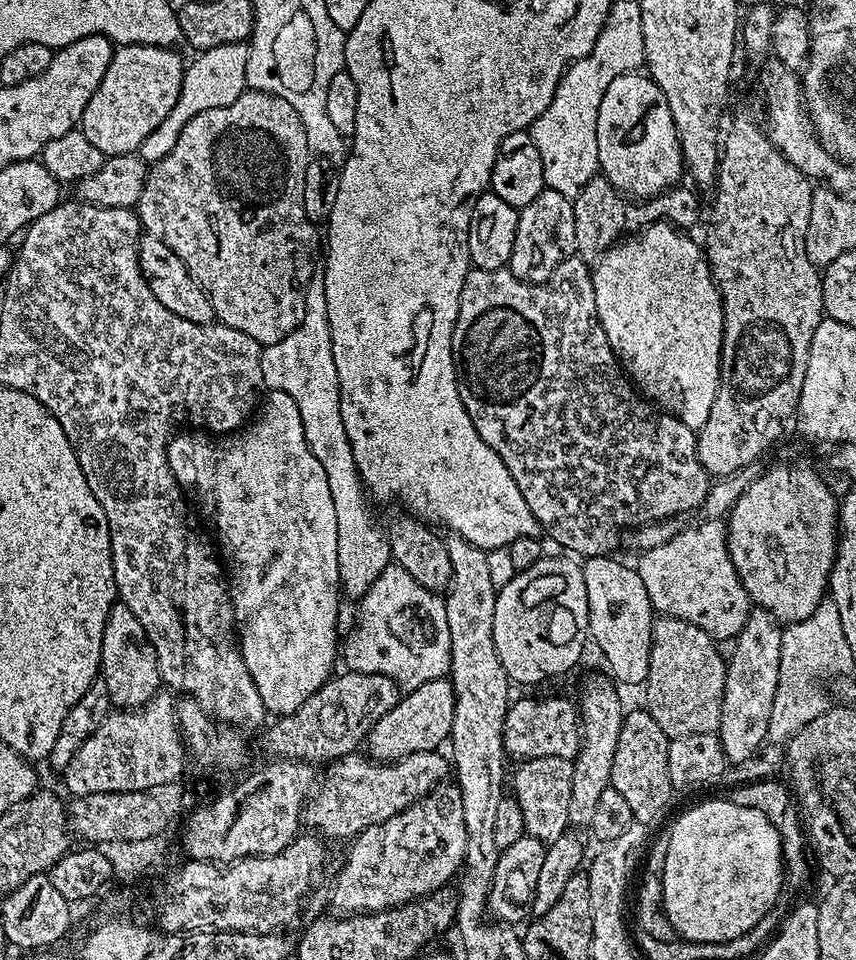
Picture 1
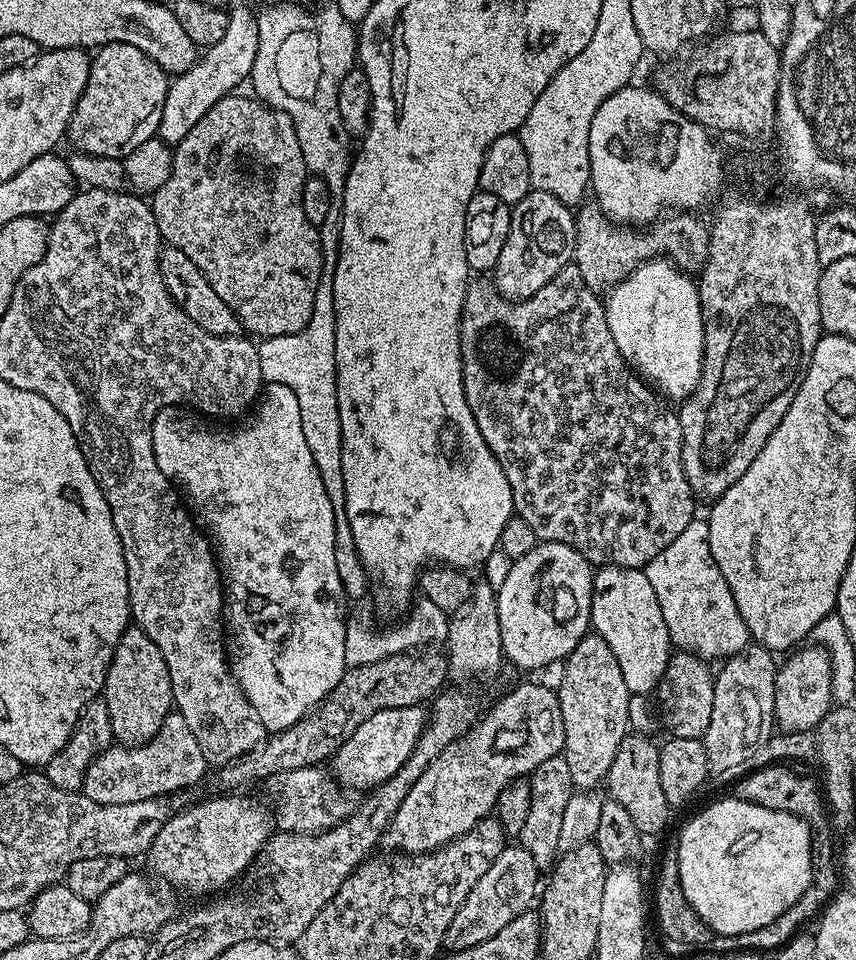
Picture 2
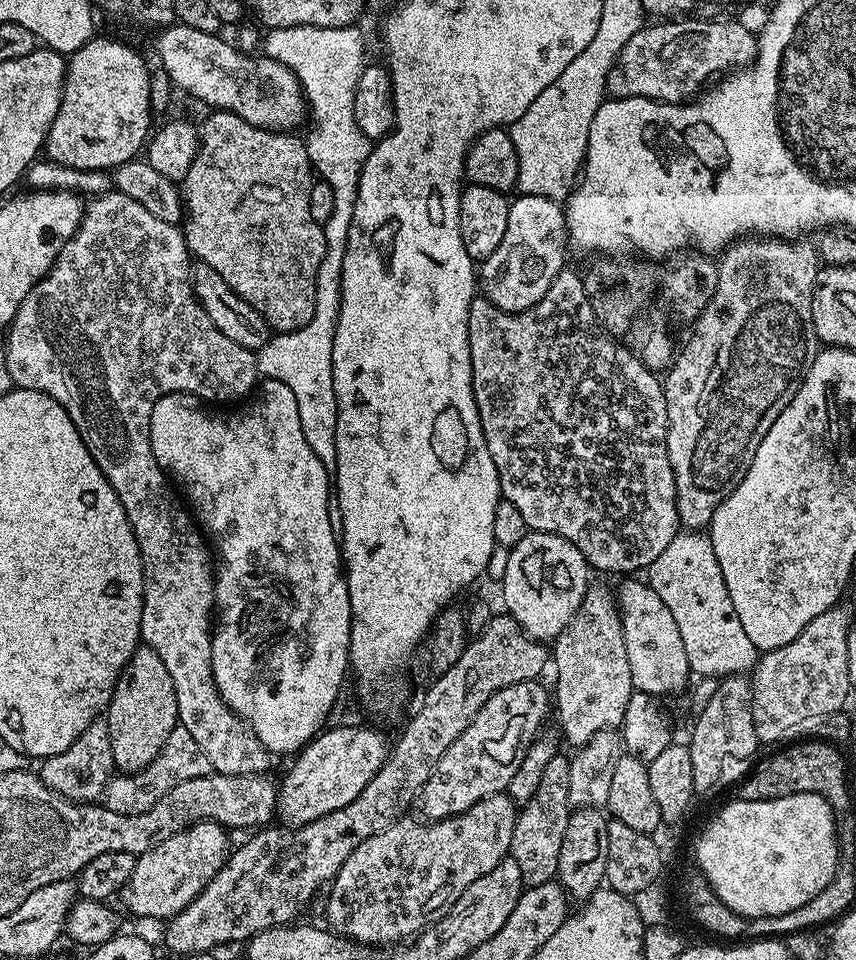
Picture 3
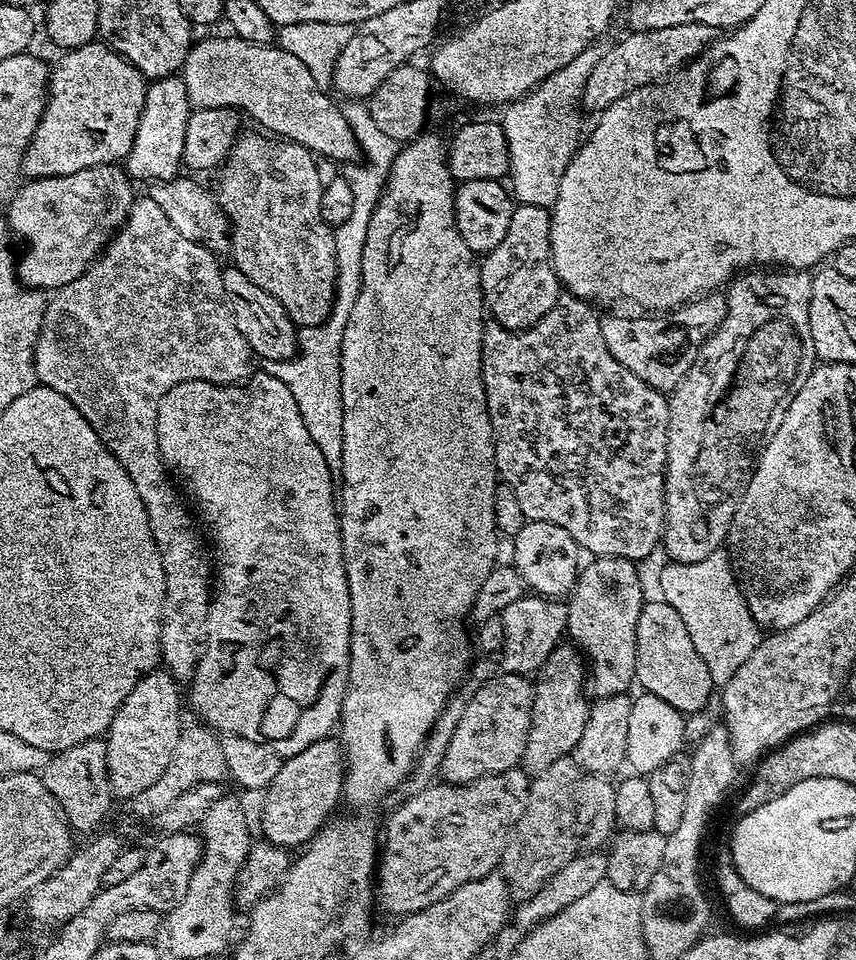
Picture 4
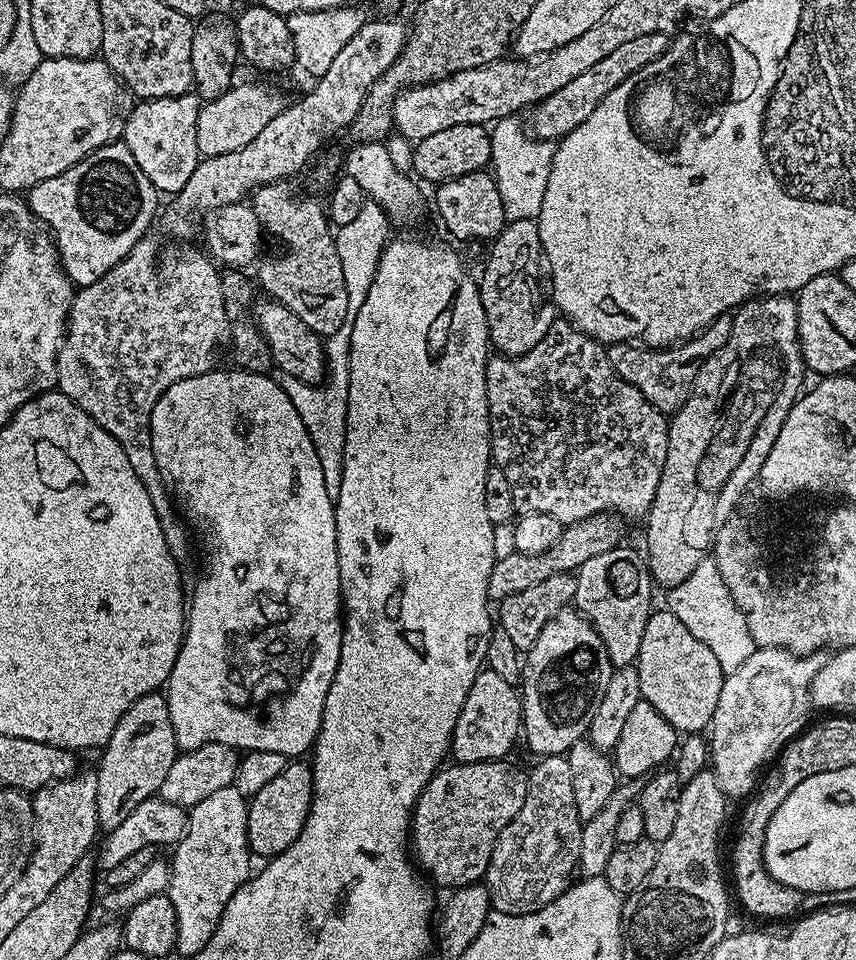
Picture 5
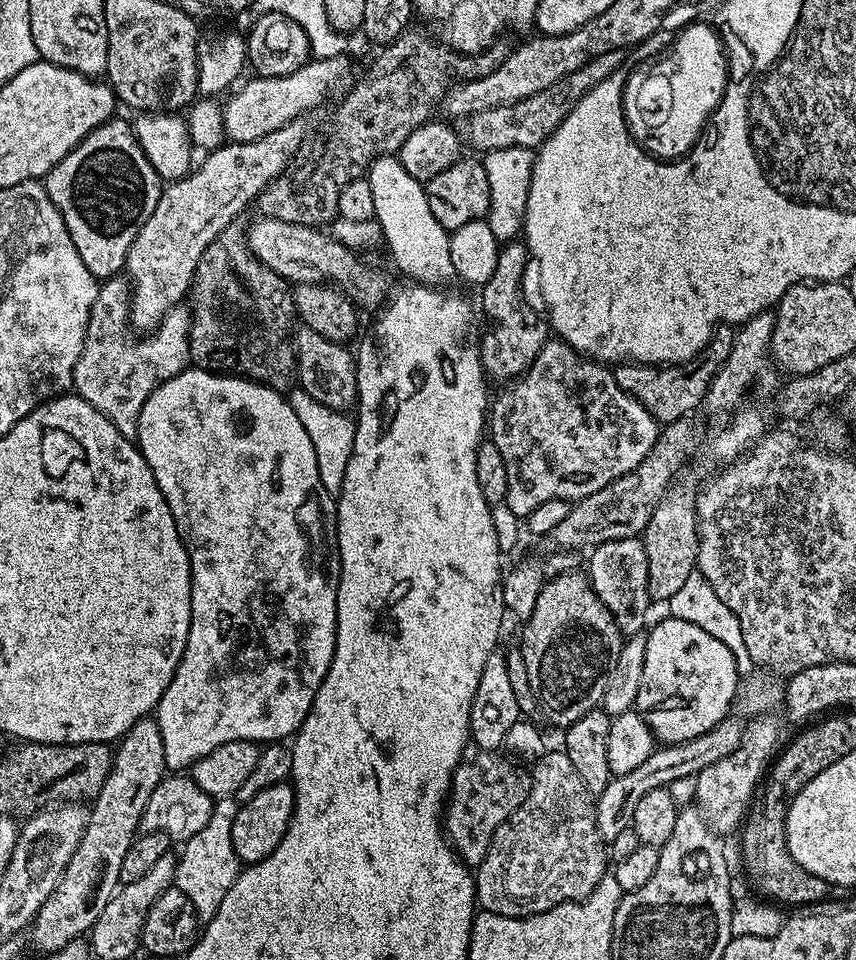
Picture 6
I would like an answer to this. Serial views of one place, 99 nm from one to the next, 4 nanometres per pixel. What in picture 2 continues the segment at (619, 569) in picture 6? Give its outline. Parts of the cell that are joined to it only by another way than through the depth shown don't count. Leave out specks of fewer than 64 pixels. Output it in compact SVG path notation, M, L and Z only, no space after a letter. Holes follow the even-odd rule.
M589 634L583 636L574 646L568 659L563 661L564 673L560 676L558 695L562 706L562 722L564 723L564 750L566 766L570 766L570 778L573 785L580 790L592 790L605 783L610 762L614 762L614 754L618 754L618 746L622 746L622 738L629 735L628 698L629 691L622 679L622 669L618 666L618 658L614 658L614 650L606 646L601 636Z

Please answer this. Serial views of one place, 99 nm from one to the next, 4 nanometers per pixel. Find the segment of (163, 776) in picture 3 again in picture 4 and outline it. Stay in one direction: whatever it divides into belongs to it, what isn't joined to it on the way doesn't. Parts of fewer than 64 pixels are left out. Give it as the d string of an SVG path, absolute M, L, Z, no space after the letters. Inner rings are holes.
M195 723L189 728L188 725L181 727L178 746L174 746L174 754L170 757L170 766L162 770L162 775L147 790L142 790L127 800L126 808L129 808L138 819L151 821L160 816L162 810L166 810L166 806L172 805L174 798L186 794L186 790L199 784L220 784L228 776L226 760L222 754L221 737L203 723Z

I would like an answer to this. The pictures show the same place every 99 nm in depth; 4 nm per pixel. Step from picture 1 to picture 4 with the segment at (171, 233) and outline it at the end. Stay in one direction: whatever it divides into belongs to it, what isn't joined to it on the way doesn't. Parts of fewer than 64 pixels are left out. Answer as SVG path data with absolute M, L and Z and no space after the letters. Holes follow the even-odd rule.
M240 134L232 143L227 156L218 168L220 177L216 180L216 190L214 188L214 197L216 205L223 210L224 215L230 221L230 253L232 252L231 263L244 275L254 286L261 288L270 298L274 298L286 310L286 314L292 319L293 324L300 328L309 328L318 326L323 320L327 320L332 309L332 299L336 297L336 237L333 229L329 228L326 222L322 222L320 217L320 190L322 179L320 172L316 169L318 163L317 157L306 146L294 144L291 142L277 142L267 135L245 136Z

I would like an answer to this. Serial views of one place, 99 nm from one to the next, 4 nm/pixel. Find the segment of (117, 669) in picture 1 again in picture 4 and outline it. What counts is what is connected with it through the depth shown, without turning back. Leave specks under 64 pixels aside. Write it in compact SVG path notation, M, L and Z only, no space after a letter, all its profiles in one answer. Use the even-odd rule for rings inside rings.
M167 670L147 672L126 694L126 702L118 706L114 714L114 722L110 722L104 745L106 746L106 770L108 772L108 785L113 797L117 801L127 802L134 794L147 790L153 782L162 775L162 770L170 766L170 757L174 754L174 746L178 746L180 729L180 700L182 704L182 688L175 676Z

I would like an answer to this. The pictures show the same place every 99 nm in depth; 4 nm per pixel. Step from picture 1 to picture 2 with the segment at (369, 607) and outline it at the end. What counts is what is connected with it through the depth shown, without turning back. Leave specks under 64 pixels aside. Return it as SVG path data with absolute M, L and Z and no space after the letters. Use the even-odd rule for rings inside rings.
M425 597L417 599L409 609L410 617L404 624L396 624L386 632L376 632L372 612L368 608L360 608L347 617L345 624L345 659L347 669L376 662L390 655L408 652L432 646L434 642L445 641L448 637L449 617Z

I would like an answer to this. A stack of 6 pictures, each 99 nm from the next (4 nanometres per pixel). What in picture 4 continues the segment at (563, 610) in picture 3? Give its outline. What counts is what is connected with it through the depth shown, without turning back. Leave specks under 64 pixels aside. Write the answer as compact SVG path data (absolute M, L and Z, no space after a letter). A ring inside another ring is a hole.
M527 521L512 540L512 563L515 570L520 580L538 596L567 597L576 584L578 569L582 564L580 556L582 552L574 538L570 538L562 526L554 526L554 522Z

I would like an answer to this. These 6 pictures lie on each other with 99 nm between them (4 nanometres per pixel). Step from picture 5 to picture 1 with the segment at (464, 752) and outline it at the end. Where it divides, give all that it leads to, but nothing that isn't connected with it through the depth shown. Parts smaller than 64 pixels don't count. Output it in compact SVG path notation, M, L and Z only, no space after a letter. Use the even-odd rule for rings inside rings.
M548 696L545 700L516 700L508 706L504 719L504 751L513 761L533 760L534 758L566 758L572 760L580 750L580 717L577 707L568 700ZM452 782L437 784L432 791L406 810L396 812L394 818L386 818L386 822L375 824L361 832L348 846L344 865L332 884L332 904L337 908L335 911L339 915L354 916L361 912L381 912L387 908L397 908L399 904L409 904L411 900L431 896L437 889L445 887L459 873L464 863L466 820L462 818L459 787Z

